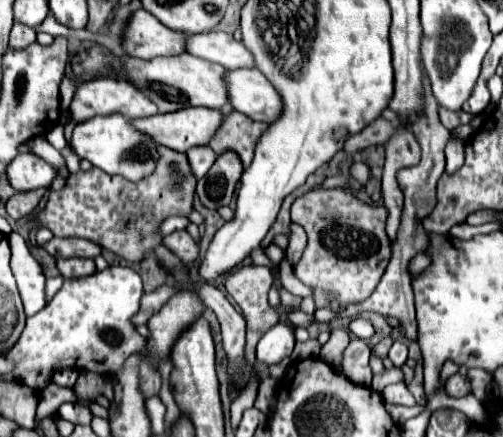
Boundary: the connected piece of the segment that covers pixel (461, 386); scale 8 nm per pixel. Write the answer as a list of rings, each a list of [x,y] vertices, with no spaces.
[[[451,376],[451,378],[447,378],[447,382],[445,382],[445,390],[447,390],[449,396],[459,398],[459,396],[465,396],[465,394],[471,392],[471,384],[469,384],[469,380],[465,380],[463,376]]]

